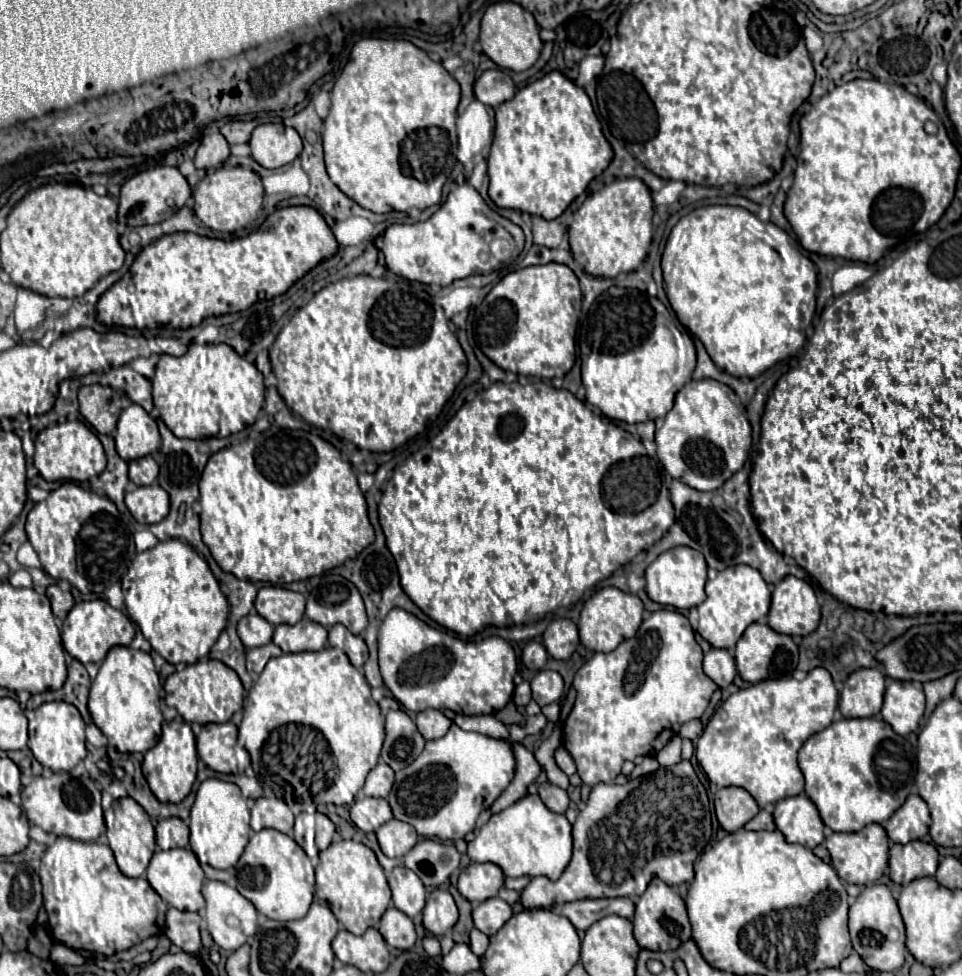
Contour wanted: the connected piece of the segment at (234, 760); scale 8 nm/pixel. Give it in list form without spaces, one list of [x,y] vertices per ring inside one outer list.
[[[224,722],[224,724],[206,724],[202,726],[200,734],[196,736],[196,748],[198,748],[198,756],[200,760],[212,768],[214,772],[222,774],[243,773],[250,766],[250,756],[248,752],[237,744],[238,728],[232,722]]]

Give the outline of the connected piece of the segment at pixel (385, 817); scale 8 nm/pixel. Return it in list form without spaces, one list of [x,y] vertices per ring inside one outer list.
[[[358,798],[350,808],[350,818],[362,832],[376,832],[392,820],[392,810],[384,798]]]

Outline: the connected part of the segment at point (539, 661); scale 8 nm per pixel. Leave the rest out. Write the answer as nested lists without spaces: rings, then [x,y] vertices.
[[[528,642],[522,650],[522,662],[528,670],[542,670],[548,660],[548,654],[540,642]]]

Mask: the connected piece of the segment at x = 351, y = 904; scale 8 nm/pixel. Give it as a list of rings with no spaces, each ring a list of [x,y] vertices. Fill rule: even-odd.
[[[354,840],[332,842],[319,853],[315,868],[316,898],[324,900],[332,914],[352,934],[364,934],[368,928],[378,928],[378,922],[390,906],[390,888],[376,854]]]

